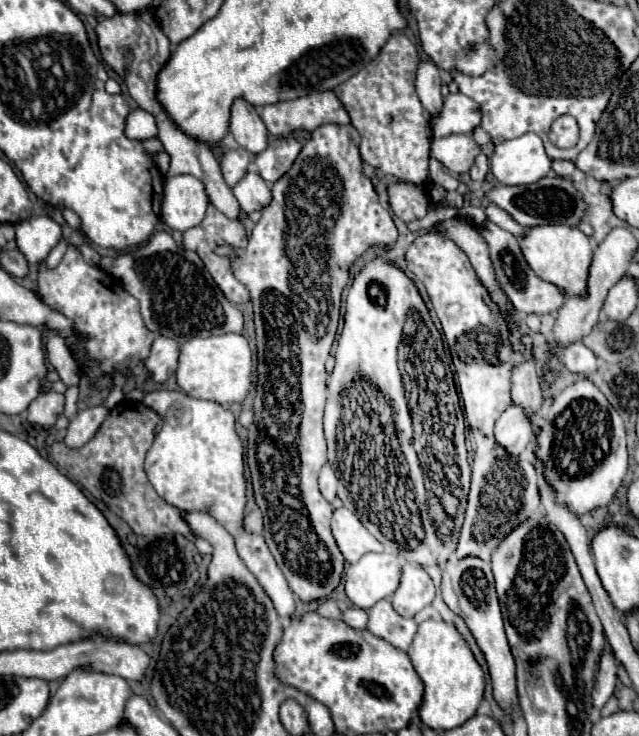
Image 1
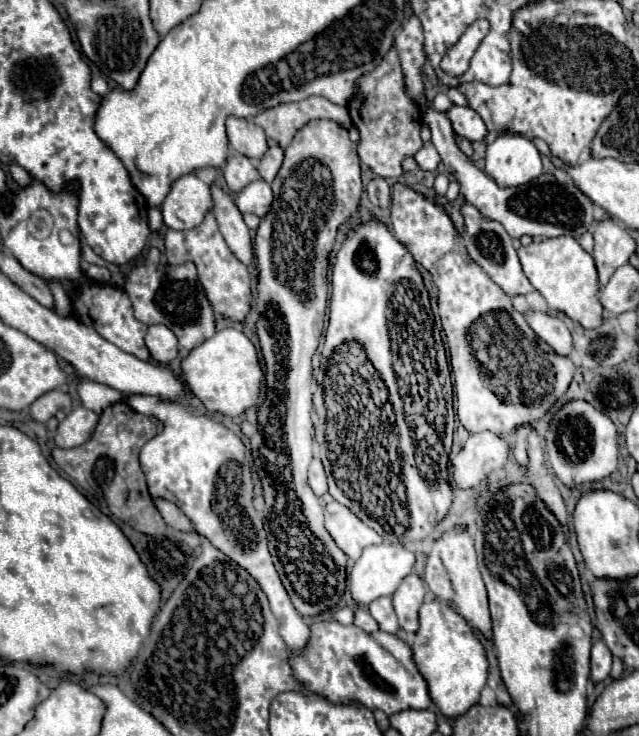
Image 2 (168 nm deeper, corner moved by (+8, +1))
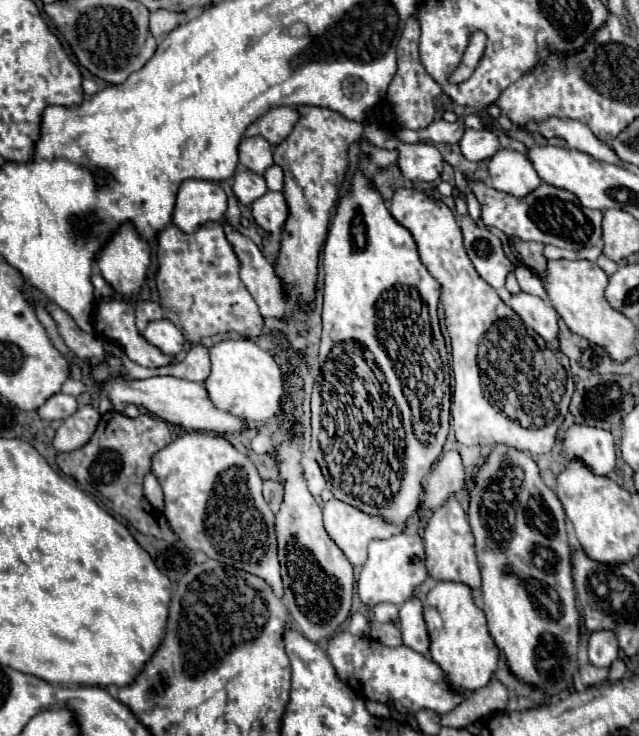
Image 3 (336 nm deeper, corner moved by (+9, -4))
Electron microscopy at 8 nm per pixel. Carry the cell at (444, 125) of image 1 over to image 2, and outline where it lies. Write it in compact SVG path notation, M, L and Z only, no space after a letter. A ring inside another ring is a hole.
M453 104L447 110L447 118L451 120L455 134L463 136L463 138L467 138L471 142L483 140L485 134L487 134L487 128L485 128L481 116L477 116L477 112L473 108L469 108L469 106Z

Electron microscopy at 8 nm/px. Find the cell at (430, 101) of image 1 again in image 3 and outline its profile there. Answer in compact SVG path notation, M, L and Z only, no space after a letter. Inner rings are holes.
M480 179L472 181L472 193L482 205L482 221L488 227L500 229L506 237L514 239L520 237L522 241L540 241L546 245L570 249L570 251L580 251L584 247L594 247L596 243L602 241L602 217L604 213L598 209L584 209L580 201L558 187L542 183L536 191L530 195L518 199L506 193L500 193L486 185Z

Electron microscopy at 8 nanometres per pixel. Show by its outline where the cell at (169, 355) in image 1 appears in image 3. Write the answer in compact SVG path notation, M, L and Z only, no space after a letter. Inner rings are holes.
M160 319L160 321L150 321L146 331L144 331L144 339L148 343L152 343L154 347L162 349L168 355L176 355L182 351L184 345L184 335L182 329L178 325L174 325L170 319Z

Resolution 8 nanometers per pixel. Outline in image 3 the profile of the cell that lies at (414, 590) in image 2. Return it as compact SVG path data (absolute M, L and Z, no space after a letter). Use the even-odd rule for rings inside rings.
M412 597L400 607L400 629L402 629L404 645L414 649L416 653L428 655L430 639L428 639L428 631L426 631L426 621L422 615L420 599Z

